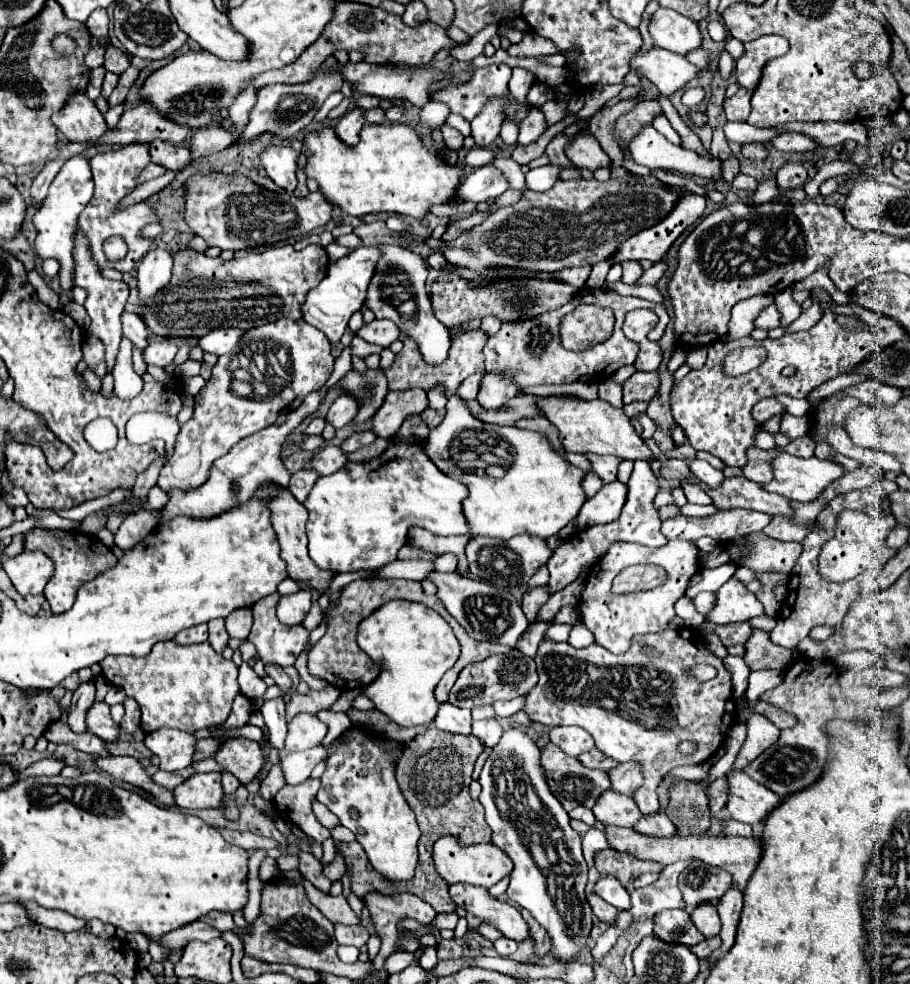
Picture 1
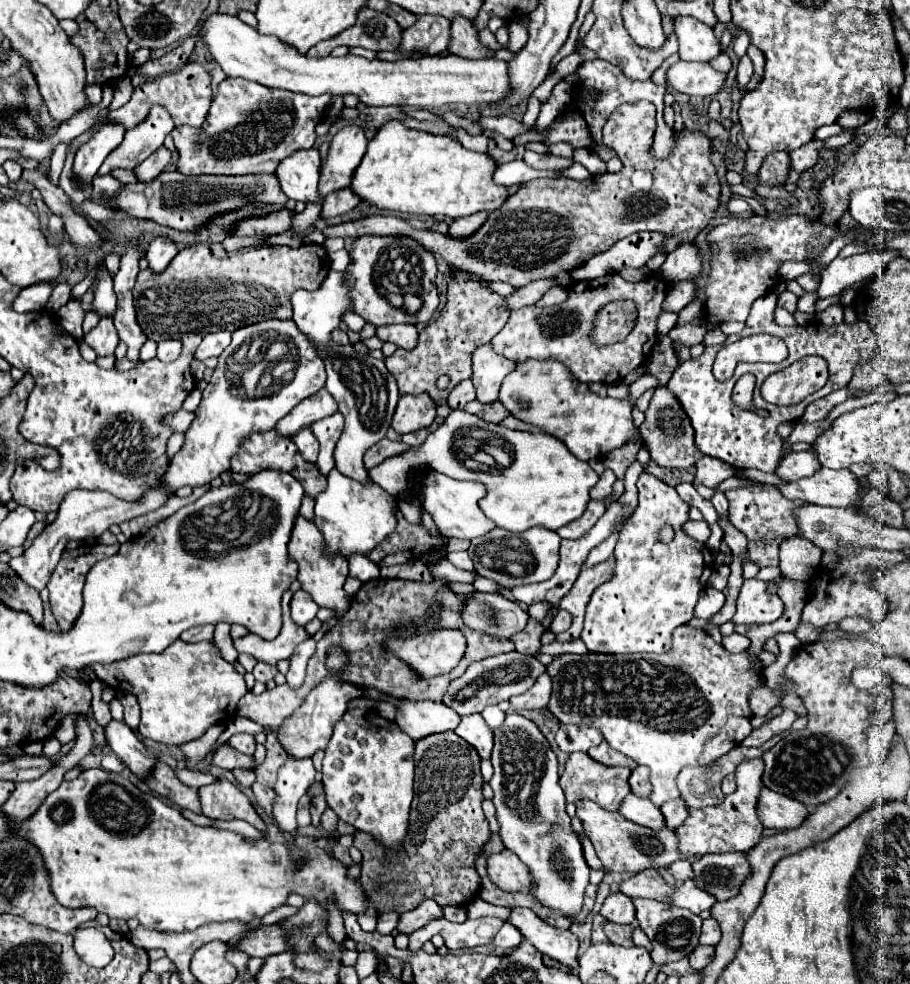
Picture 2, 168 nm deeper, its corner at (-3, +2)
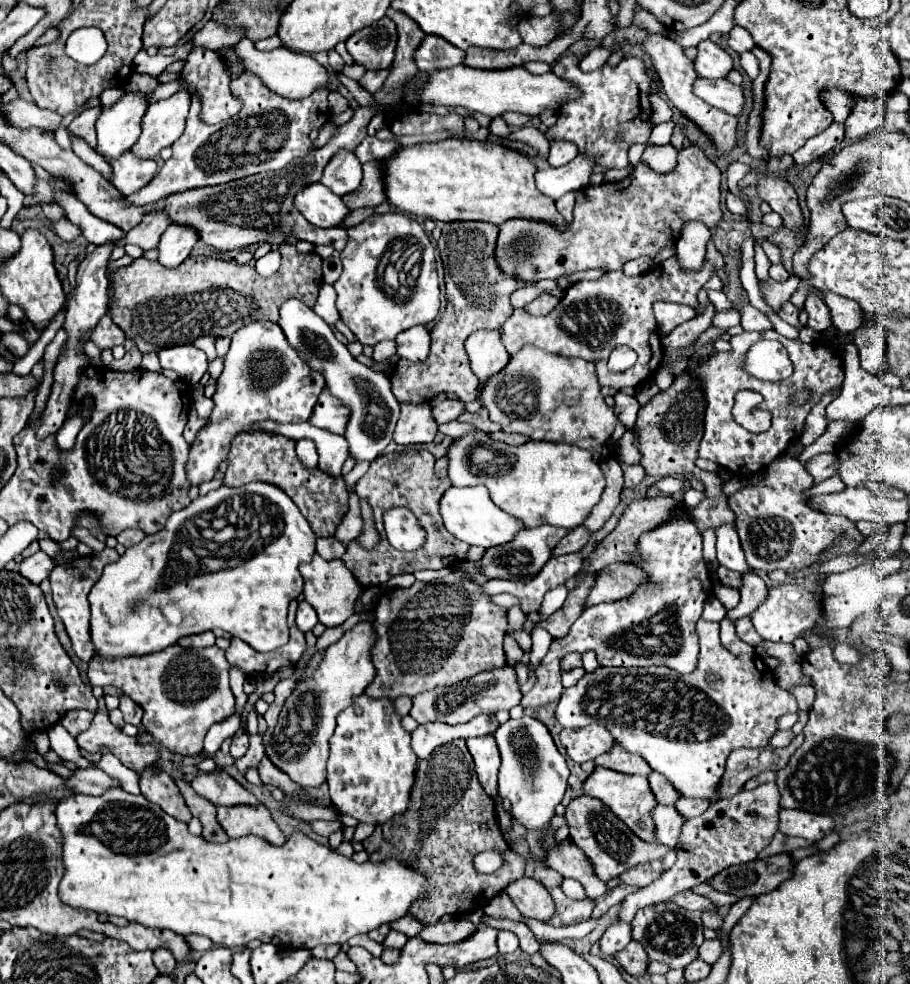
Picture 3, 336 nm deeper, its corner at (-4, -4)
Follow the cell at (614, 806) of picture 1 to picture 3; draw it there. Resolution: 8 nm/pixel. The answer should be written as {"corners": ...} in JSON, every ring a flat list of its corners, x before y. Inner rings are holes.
{"corners":[[658,805,652,811,652,817,656,819,656,839,674,849,678,845,678,837,680,837,680,829,686,823,686,819,676,811,676,807,666,807,666,805]]}

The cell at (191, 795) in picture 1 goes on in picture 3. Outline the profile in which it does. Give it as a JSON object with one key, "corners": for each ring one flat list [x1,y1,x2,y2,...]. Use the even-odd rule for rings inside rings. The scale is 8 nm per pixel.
{"corners":[[238,805,236,809,218,809,218,821,222,829,232,837,246,837,246,835,256,835,272,845,284,845,286,837,278,829,278,825,272,821,270,811,264,805,258,807,248,807,248,805]]}

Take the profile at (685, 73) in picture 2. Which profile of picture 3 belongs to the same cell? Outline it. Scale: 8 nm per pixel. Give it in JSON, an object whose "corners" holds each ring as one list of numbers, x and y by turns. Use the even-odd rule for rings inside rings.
{"corners":[[698,79,696,85,696,95,700,95,708,105,726,111,728,115,740,115,746,103,744,89,726,81,726,79]]}

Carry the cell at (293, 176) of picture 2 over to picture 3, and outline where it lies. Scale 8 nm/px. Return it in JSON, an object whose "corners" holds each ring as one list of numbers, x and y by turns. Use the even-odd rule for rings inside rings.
{"corners":[[322,183,308,185,308,189,302,189,296,195,294,205,312,225,324,229,342,227,344,219,350,215,350,209,344,205,344,201]]}

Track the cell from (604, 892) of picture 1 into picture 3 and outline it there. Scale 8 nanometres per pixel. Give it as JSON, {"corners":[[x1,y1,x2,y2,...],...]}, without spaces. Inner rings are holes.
{"corners":[[614,919,614,923,608,927,608,931,600,939,600,953,604,957,614,957,614,953,622,951,630,943,628,929,630,929,628,923]]}

